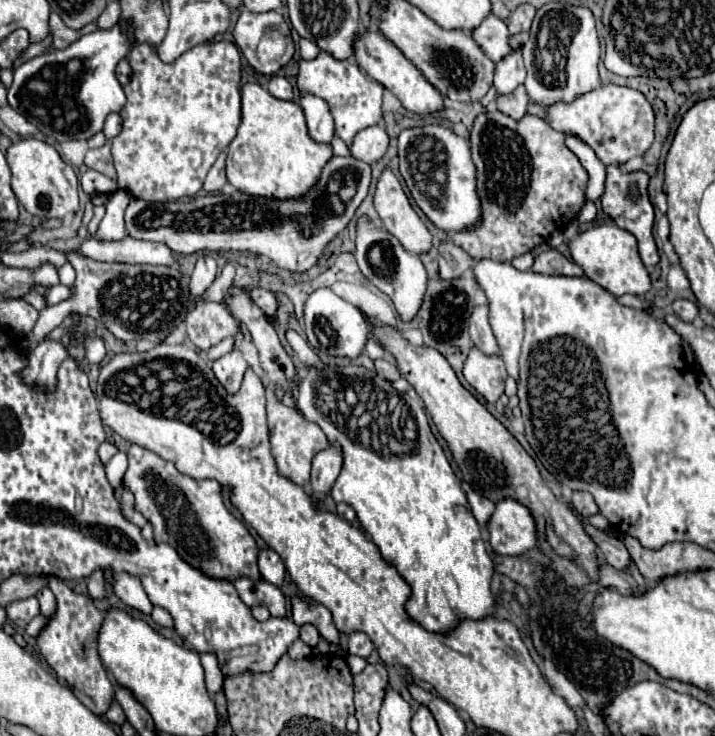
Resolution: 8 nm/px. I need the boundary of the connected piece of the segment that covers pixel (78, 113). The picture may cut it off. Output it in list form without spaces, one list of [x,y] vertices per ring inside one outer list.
[[[120,19],[112,29],[98,29],[82,35],[62,51],[38,55],[14,71],[14,83],[8,89],[8,103],[46,137],[60,141],[60,135],[64,135],[68,139],[86,141],[100,133],[104,119],[110,113],[120,113],[126,103],[124,89],[118,83],[114,69],[134,43],[132,19]]]

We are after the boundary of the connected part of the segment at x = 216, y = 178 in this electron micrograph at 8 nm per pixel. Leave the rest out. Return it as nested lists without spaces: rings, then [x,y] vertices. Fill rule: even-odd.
[[[220,153],[218,159],[216,159],[216,163],[212,165],[212,169],[206,175],[206,181],[204,181],[204,189],[206,191],[218,193],[224,187],[224,183],[228,181],[226,173],[224,173],[224,163],[226,163],[226,153]]]

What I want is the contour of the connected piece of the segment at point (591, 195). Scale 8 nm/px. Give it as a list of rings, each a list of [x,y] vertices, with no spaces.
[[[568,135],[566,137],[566,145],[568,149],[580,159],[582,167],[588,173],[588,187],[586,187],[586,199],[588,201],[596,201],[602,197],[604,193],[604,181],[606,181],[606,167],[604,163],[596,157],[596,153],[584,145],[584,141],[580,141],[578,137]]]

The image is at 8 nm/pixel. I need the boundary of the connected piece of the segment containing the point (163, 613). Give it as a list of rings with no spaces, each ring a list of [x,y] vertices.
[[[154,607],[154,611],[152,611],[152,619],[154,619],[158,625],[166,627],[166,629],[172,629],[172,627],[174,627],[172,615],[170,615],[166,609],[162,609],[162,607]]]

